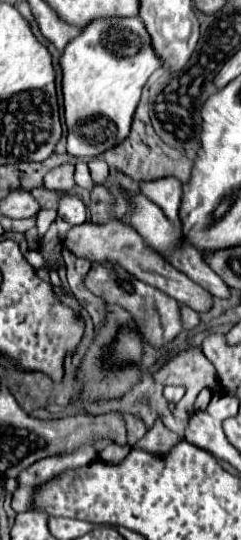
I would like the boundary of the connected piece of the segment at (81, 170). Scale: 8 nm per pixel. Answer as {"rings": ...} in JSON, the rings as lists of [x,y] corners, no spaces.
{"rings":[[[77,162],[77,166],[75,166],[75,182],[77,182],[77,186],[81,186],[81,188],[85,188],[85,190],[93,190],[97,184],[93,182],[93,178],[91,178],[91,172],[89,172],[89,166],[87,166],[87,162]]]}

